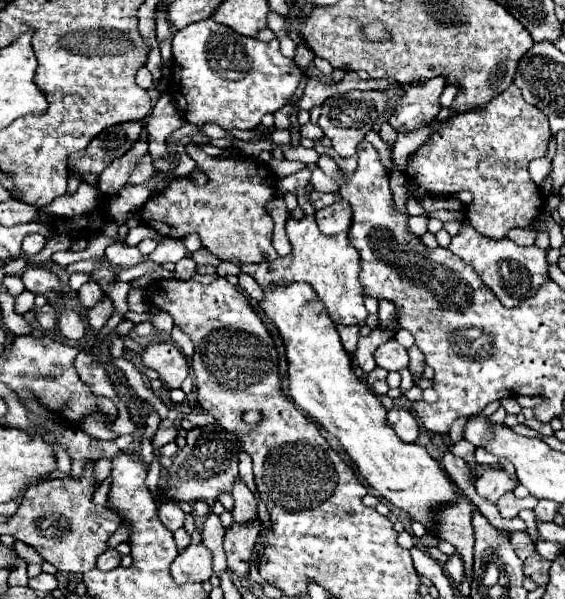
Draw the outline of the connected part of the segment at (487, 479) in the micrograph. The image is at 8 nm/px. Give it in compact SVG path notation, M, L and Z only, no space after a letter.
M489 469L475 481L475 489L479 491L479 495L491 503L495 503L505 491L513 491L515 487L515 477L509 477L501 469Z

